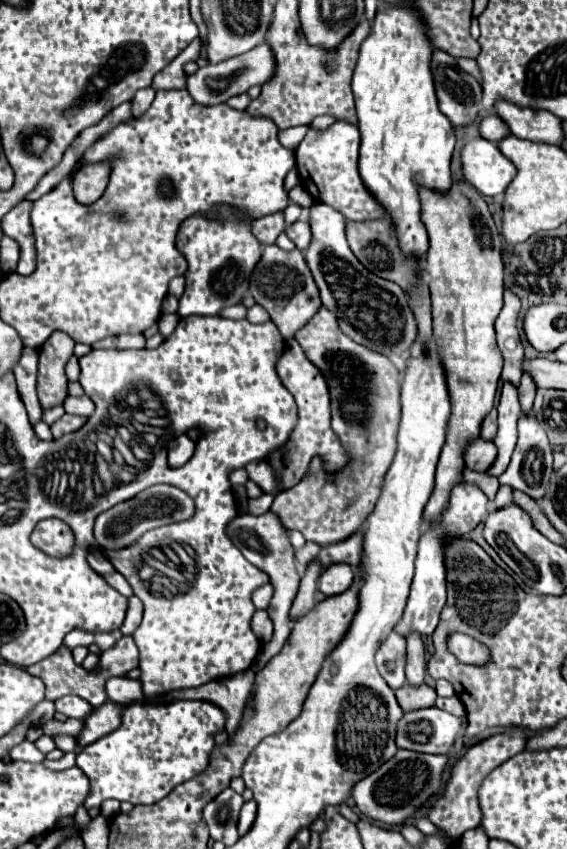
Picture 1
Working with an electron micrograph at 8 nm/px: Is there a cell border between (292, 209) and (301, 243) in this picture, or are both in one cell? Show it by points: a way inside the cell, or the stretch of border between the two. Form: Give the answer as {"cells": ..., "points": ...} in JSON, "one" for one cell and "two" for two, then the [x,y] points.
{"cells":"two","points":[[285,226],[290,226],[292,225],[292,223],[302,220],[304,217],[306,217]]}

